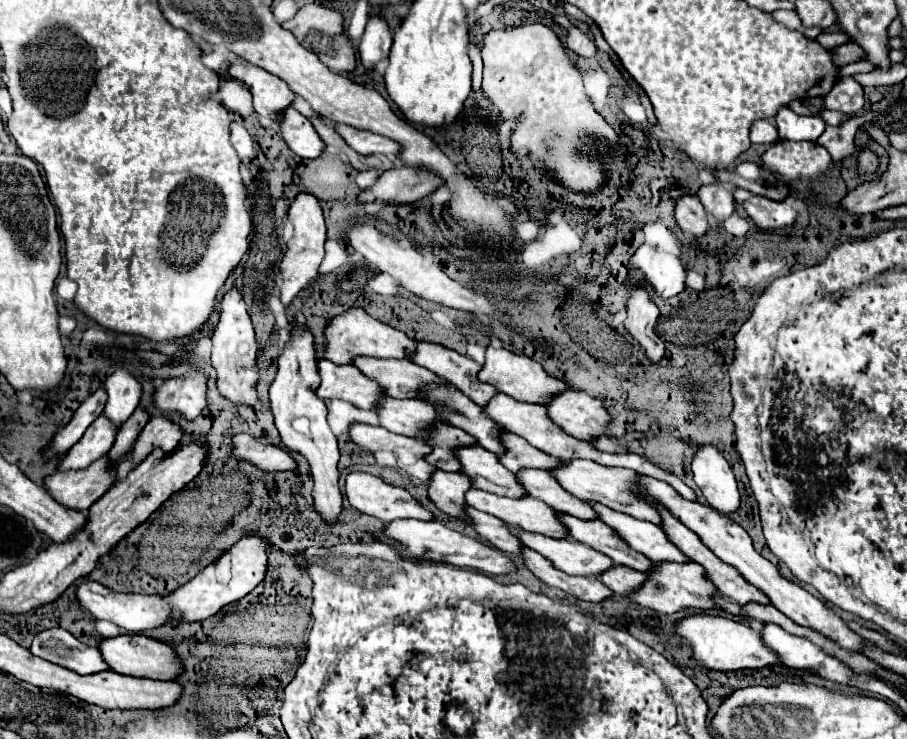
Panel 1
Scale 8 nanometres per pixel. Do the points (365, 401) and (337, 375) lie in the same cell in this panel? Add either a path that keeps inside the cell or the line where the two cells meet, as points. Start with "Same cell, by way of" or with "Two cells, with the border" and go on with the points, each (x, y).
Same cell, by way of (350, 389)

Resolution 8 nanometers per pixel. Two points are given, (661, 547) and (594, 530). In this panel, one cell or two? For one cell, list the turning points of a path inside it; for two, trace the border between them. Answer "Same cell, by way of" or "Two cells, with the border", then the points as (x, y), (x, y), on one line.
Two cells, with the border (597, 519), (614, 531), (618, 535), (618, 539), (622, 540), (622, 543), (627, 544), (635, 552), (640, 552), (643, 556), (646, 556), (652, 563)

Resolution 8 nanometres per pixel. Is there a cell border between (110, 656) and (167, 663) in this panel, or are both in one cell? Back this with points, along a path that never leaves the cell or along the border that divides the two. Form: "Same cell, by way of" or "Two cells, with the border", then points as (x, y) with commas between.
Same cell, by way of (138, 656)

